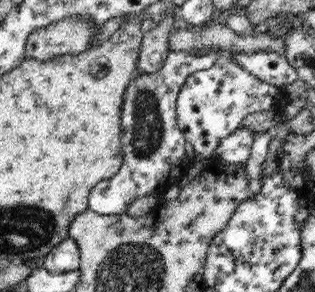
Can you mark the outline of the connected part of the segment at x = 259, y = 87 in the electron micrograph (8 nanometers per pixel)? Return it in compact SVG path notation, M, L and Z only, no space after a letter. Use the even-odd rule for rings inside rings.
M231 53L221 56L213 67L189 75L177 95L176 121L186 140L192 145L194 164L211 159L217 145L241 127L241 122L249 113L271 109L276 104L285 106L288 100L278 88L237 66L231 60Z

